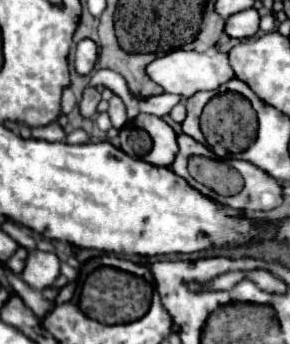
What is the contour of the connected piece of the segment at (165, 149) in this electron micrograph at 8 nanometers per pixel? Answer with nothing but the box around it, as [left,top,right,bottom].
[133,112,177,166]

